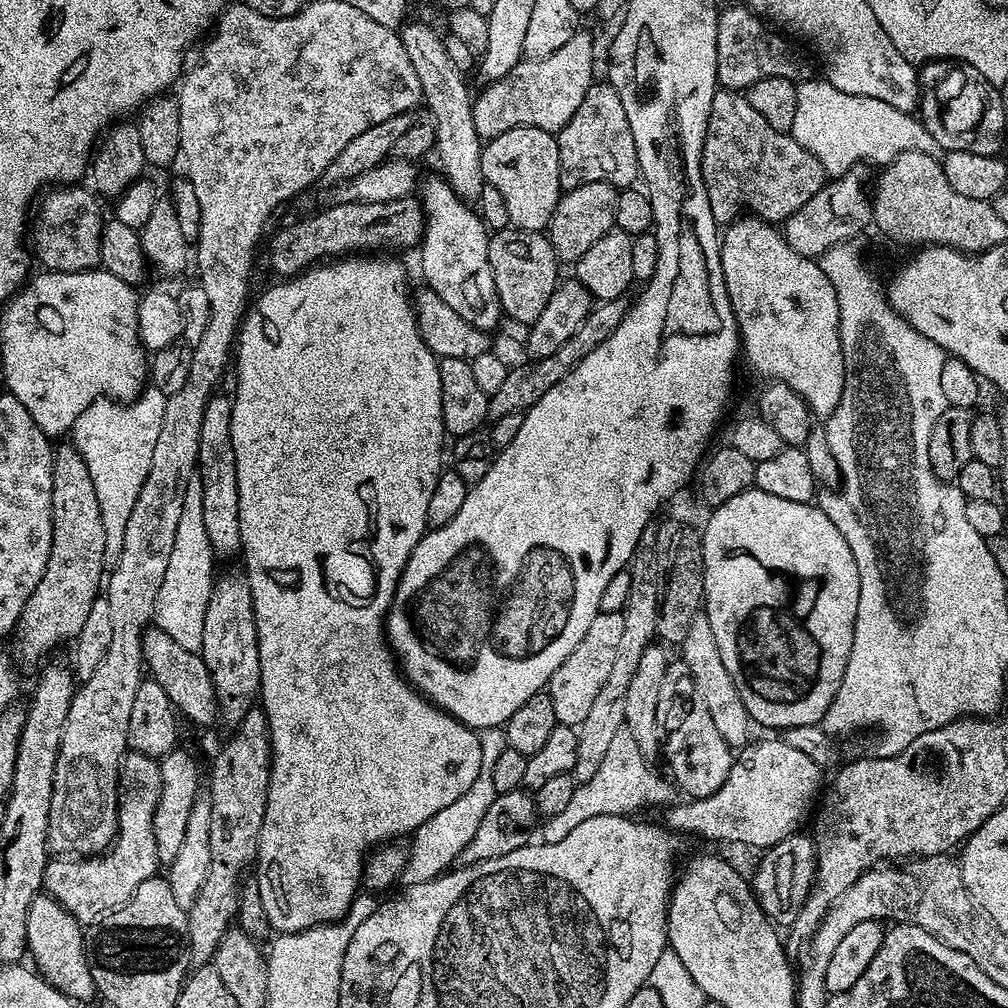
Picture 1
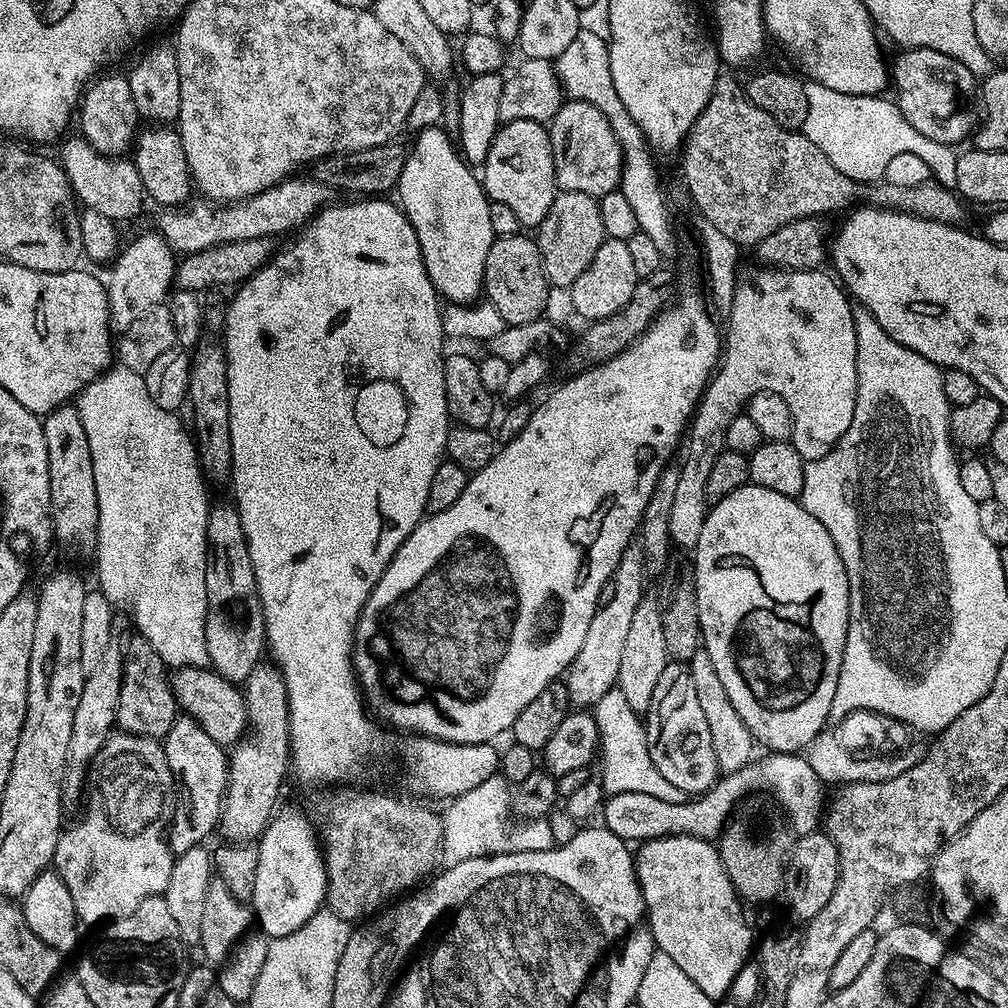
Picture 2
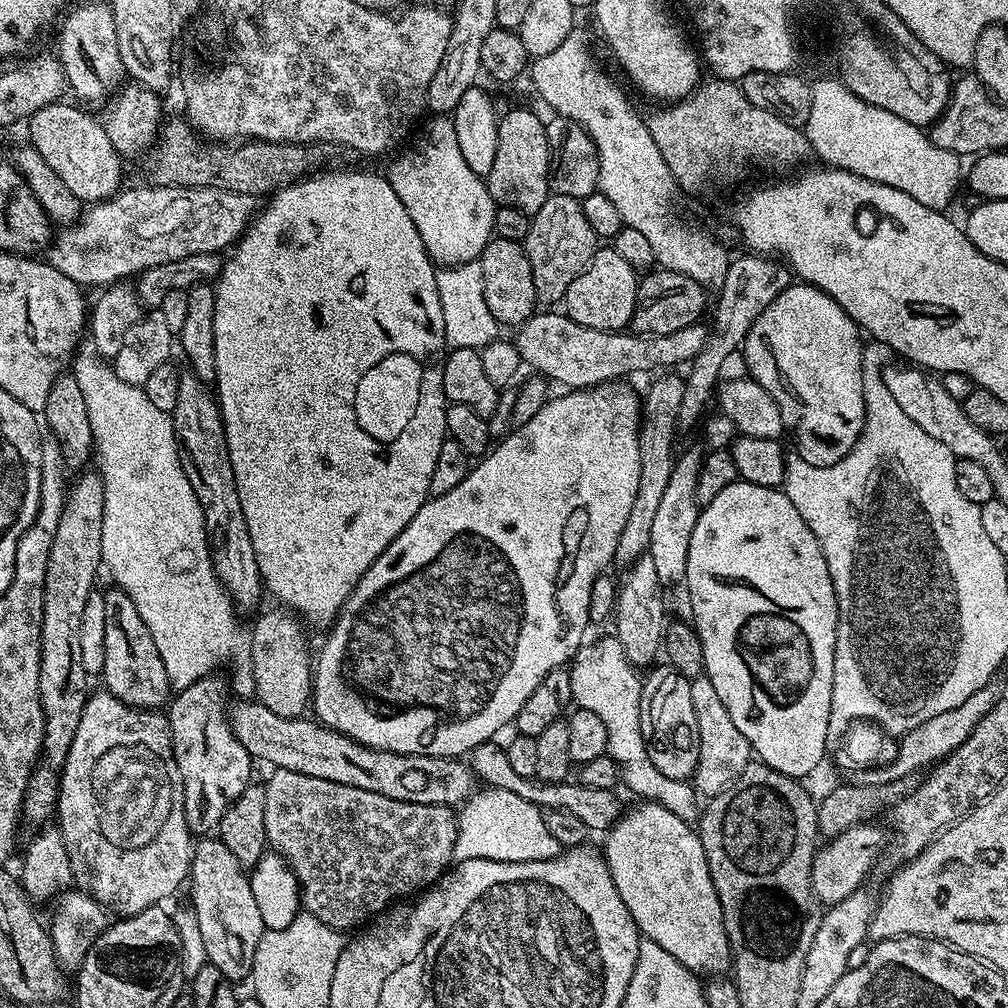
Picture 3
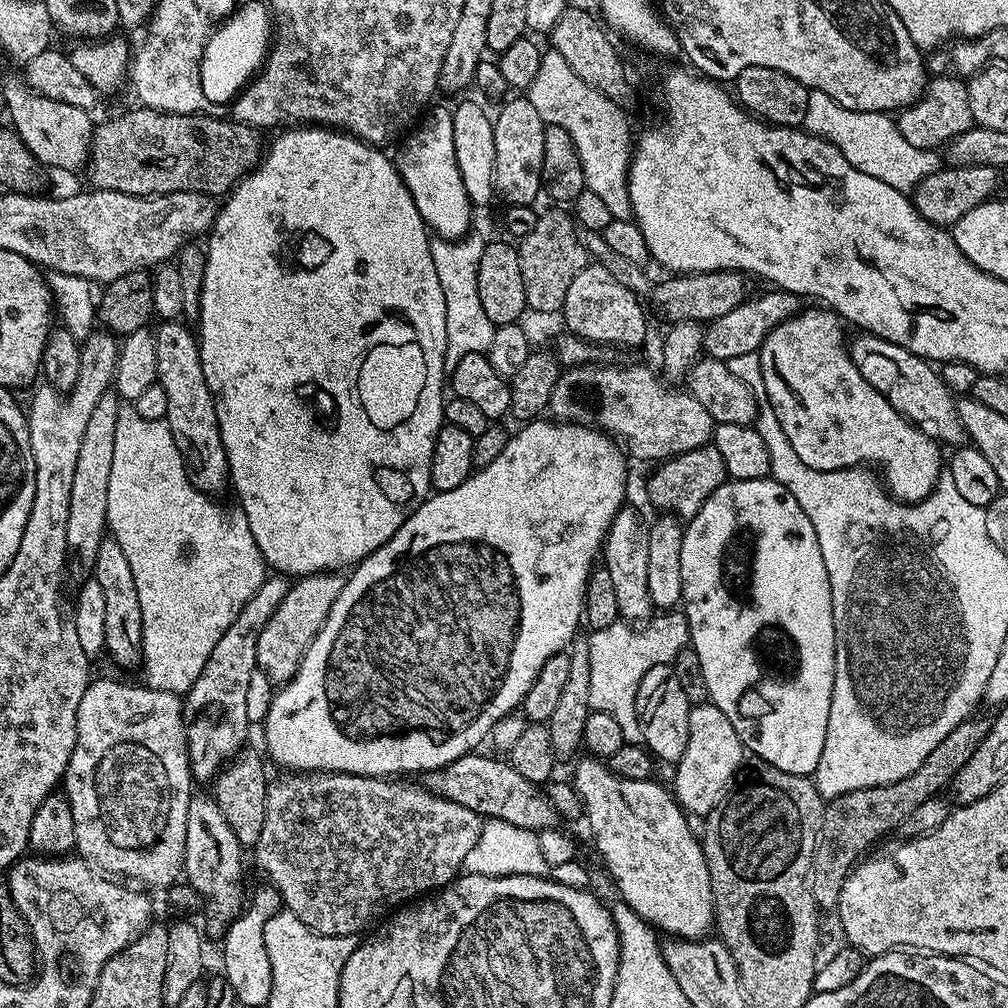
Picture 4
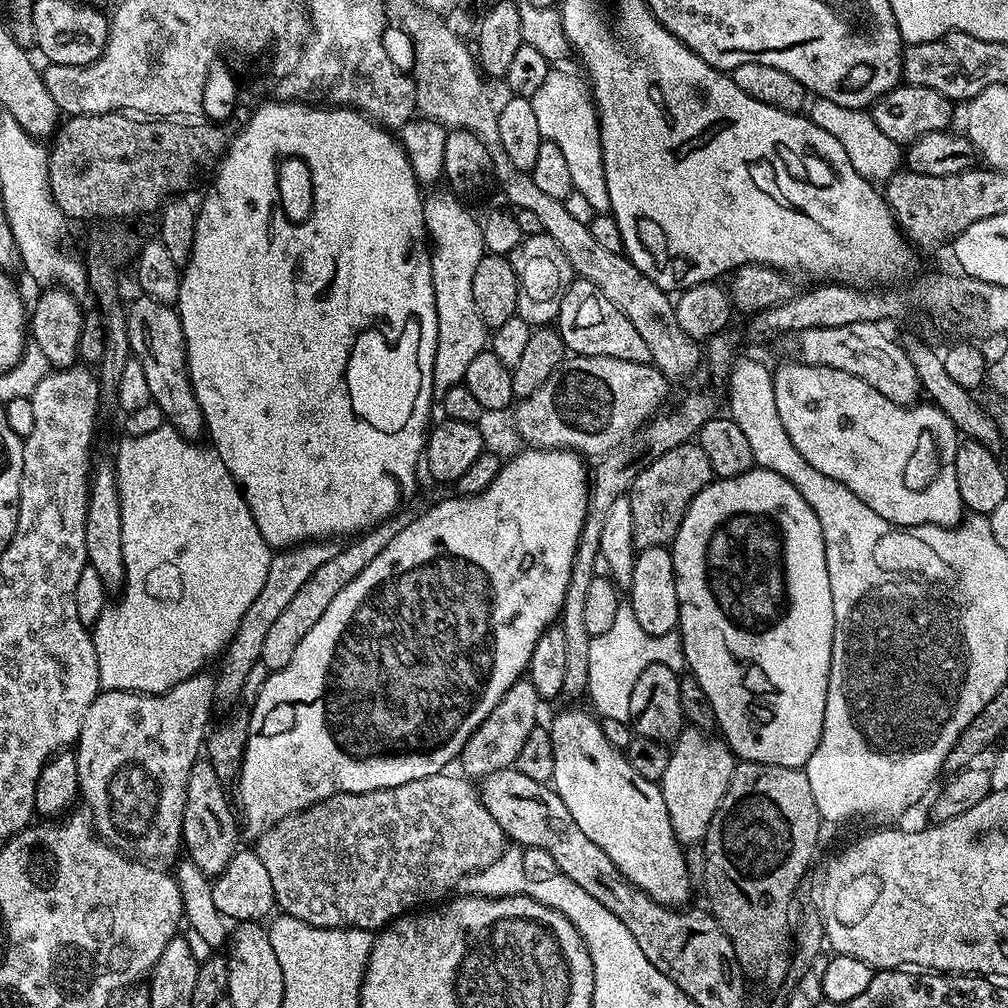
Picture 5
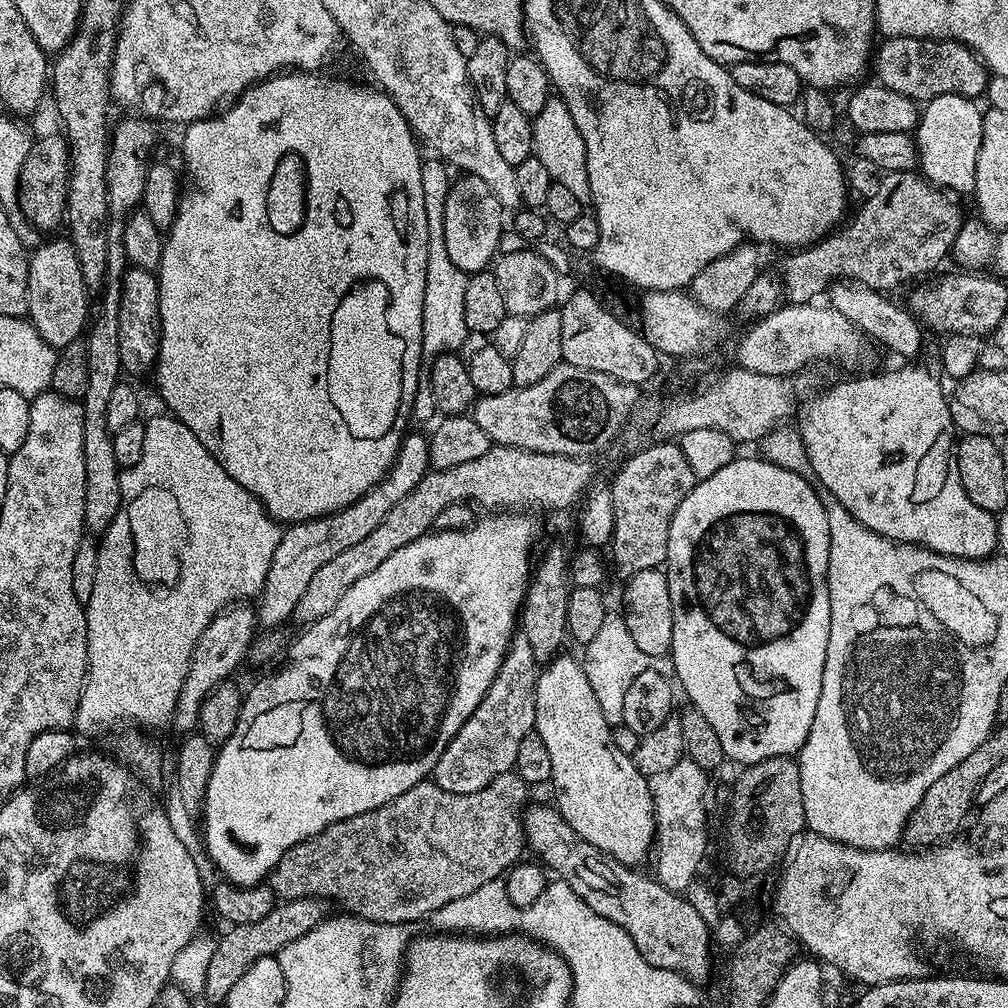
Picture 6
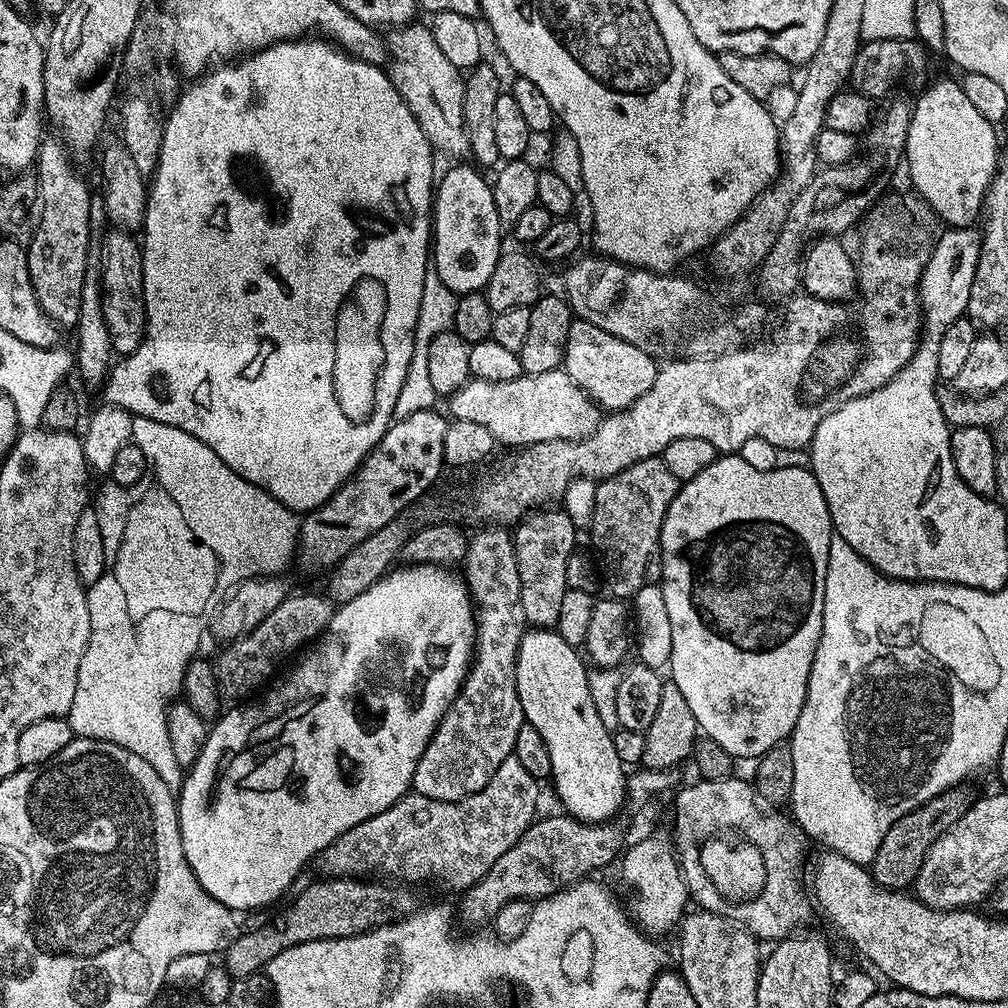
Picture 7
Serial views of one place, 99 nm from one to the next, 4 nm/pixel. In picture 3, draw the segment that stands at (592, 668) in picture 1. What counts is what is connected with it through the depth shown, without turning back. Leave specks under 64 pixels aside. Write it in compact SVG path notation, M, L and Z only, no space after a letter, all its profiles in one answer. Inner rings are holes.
M675 372L659 373L656 379L650 386L648 394L644 396L642 402L642 421L638 432L637 440L639 442L639 486L638 494L635 495L633 509L630 510L630 518L626 518L626 527L622 529L622 538L618 538L618 550L614 561L615 567L620 567L620 570L626 570L638 557L647 553L650 546L650 530L653 529L654 514L658 511L658 506L662 499L662 493L669 486L670 474L673 472L675 464L676 450L674 446L674 434L678 432L677 414L678 408L682 402L684 395L684 378L681 375L674 374Z

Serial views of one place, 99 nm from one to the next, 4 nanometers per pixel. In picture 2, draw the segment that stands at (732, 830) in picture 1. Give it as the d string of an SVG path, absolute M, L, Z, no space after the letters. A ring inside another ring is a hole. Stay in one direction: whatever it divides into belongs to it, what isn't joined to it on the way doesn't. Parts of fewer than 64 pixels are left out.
M769 753L760 762L749 762L742 770L729 772L719 777L706 792L682 803L664 802L662 798L651 797L637 791L609 795L600 810L603 825L618 834L625 842L643 842L656 840L658 837L686 836L703 840L719 839L725 825L731 819L735 808L758 790L772 792L777 805L787 816L789 825L795 835L807 836L817 831L821 823L826 796L824 800L824 783L818 772L810 766L805 755L799 753Z

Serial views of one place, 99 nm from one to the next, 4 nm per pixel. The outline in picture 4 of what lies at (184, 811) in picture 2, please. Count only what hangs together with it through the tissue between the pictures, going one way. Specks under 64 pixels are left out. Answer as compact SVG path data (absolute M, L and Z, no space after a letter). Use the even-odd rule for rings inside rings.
M272 574L265 578L250 602L242 606L238 618L230 622L230 630L218 638L218 646L210 650L210 658L206 658L202 674L198 674L194 686L190 686L186 694L184 718L193 781L215 781L221 768L249 743L248 687L252 684L252 675L255 677L258 672L258 638L266 622L270 622L274 610L278 610L282 598L286 598L289 587L289 581L283 575Z

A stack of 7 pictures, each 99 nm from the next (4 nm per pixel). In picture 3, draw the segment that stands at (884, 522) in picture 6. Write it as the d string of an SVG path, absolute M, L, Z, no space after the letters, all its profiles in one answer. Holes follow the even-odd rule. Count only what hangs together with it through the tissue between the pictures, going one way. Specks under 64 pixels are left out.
M792 282L782 290L749 328L743 340L742 351L747 375L762 386L778 402L782 410L785 429L796 439L795 455L801 456L810 466L834 466L858 442L864 429L864 349L860 344L861 329L848 317L846 310L822 290L812 284Z

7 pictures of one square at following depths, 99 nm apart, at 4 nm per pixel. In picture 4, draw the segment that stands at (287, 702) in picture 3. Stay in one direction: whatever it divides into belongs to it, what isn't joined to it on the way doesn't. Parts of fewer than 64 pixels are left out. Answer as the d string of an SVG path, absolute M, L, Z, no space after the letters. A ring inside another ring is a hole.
M339 571L316 572L313 576L299 577L289 587L286 598L282 598L278 610L274 610L258 638L256 666L259 675L264 675L272 686L283 686L296 677L300 659L306 654L310 642L314 642L318 630L322 630L338 594L344 589L344 582L345 577Z

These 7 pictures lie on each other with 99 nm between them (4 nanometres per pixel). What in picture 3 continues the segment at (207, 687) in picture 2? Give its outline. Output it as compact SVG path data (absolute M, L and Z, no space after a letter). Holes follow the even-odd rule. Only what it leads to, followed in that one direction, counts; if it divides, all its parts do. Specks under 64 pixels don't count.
M240 698L235 702L237 704L233 703L228 713L228 723L232 725L234 738L238 738L238 742L242 742L242 746L246 746L248 753L257 761L265 760L266 763L272 764L273 769L294 770L298 774L306 774L330 782L342 782L342 786L358 786L358 790L370 790L374 794L383 794L385 798L394 798L398 802L414 802L422 806L446 806L447 808L460 806L477 791L478 777L463 759L426 754L398 754L377 748L367 748L365 744L354 742L348 736L324 727L315 719L278 718L274 710L266 710L266 706L262 706L255 698Z

